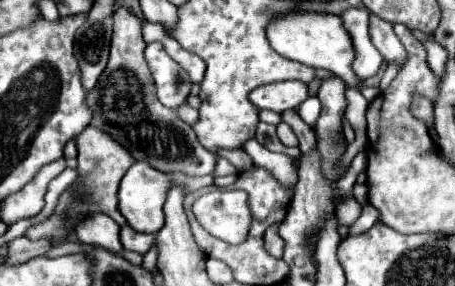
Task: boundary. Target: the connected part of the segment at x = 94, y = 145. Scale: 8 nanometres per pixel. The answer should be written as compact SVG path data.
M85 128L77 138L77 180L69 186L75 190L65 190L59 200L55 210L51 212L51 216L47 216L43 222L33 224L25 236L29 240L49 240L51 244L63 244L67 240L67 222L77 222L83 220L91 214L107 214L111 216L119 226L125 226L125 218L117 208L117 190L119 190L119 182L125 176L125 172L131 168L131 164L135 162L135 158L131 158L131 154L127 150L123 150L123 146L119 146L113 138L107 138L107 134L101 134L101 130L95 128Z

